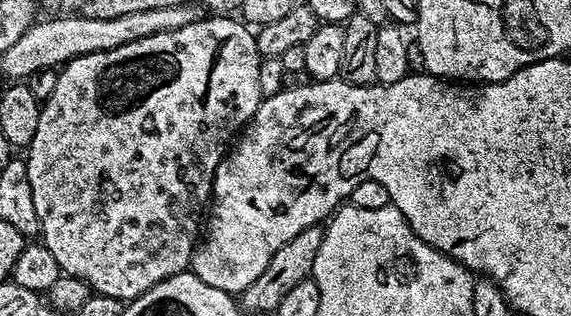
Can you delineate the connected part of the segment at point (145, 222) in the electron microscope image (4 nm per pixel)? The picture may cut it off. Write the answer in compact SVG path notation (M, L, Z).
M204 16L193 24L185 24L185 28L145 36L145 40L133 40L133 44L125 44L121 48L75 58L59 70L53 96L49 96L49 100L40 105L37 132L31 145L26 147L25 161L29 168L29 185L33 187L33 204L37 207L41 242L49 248L49 252L53 252L63 274L85 280L94 293L130 300L161 284L161 280L184 273L190 267L191 257L201 238L203 209L206 206L208 209L213 198L211 185L217 164L243 127L251 121L259 103L264 99L259 67L261 59L257 52L255 34L242 21L234 22L233 19L231 16Z

